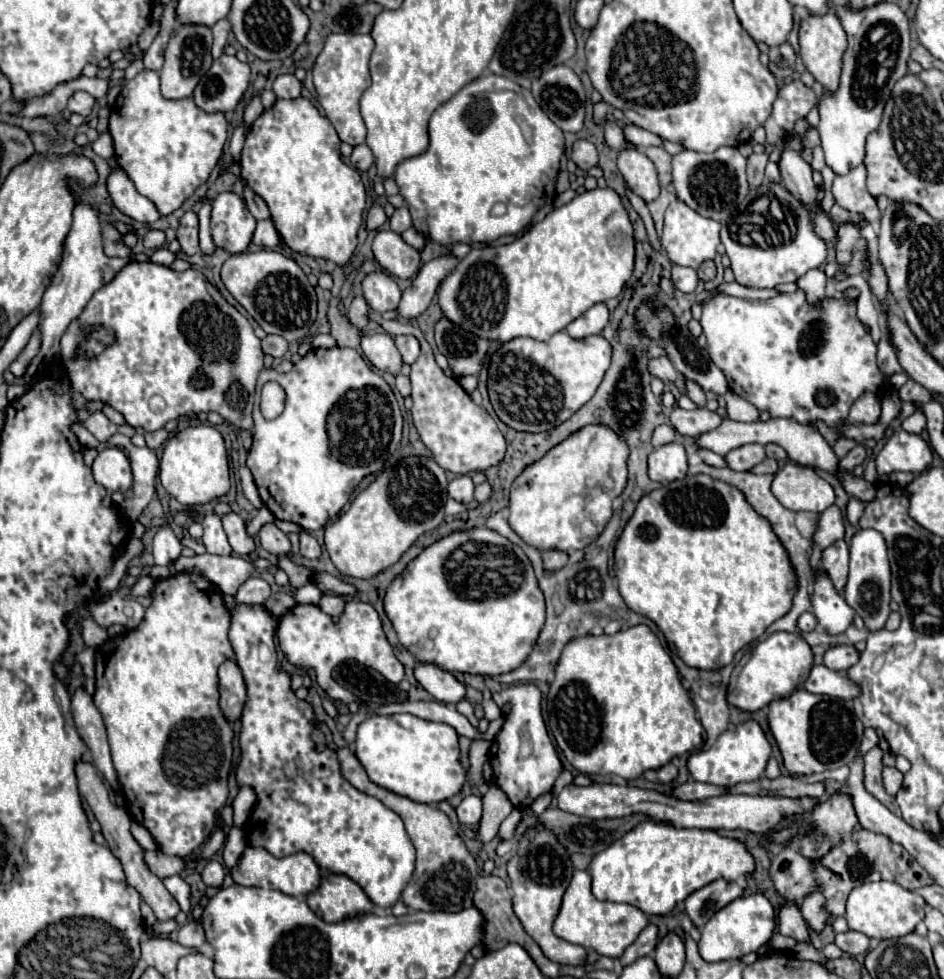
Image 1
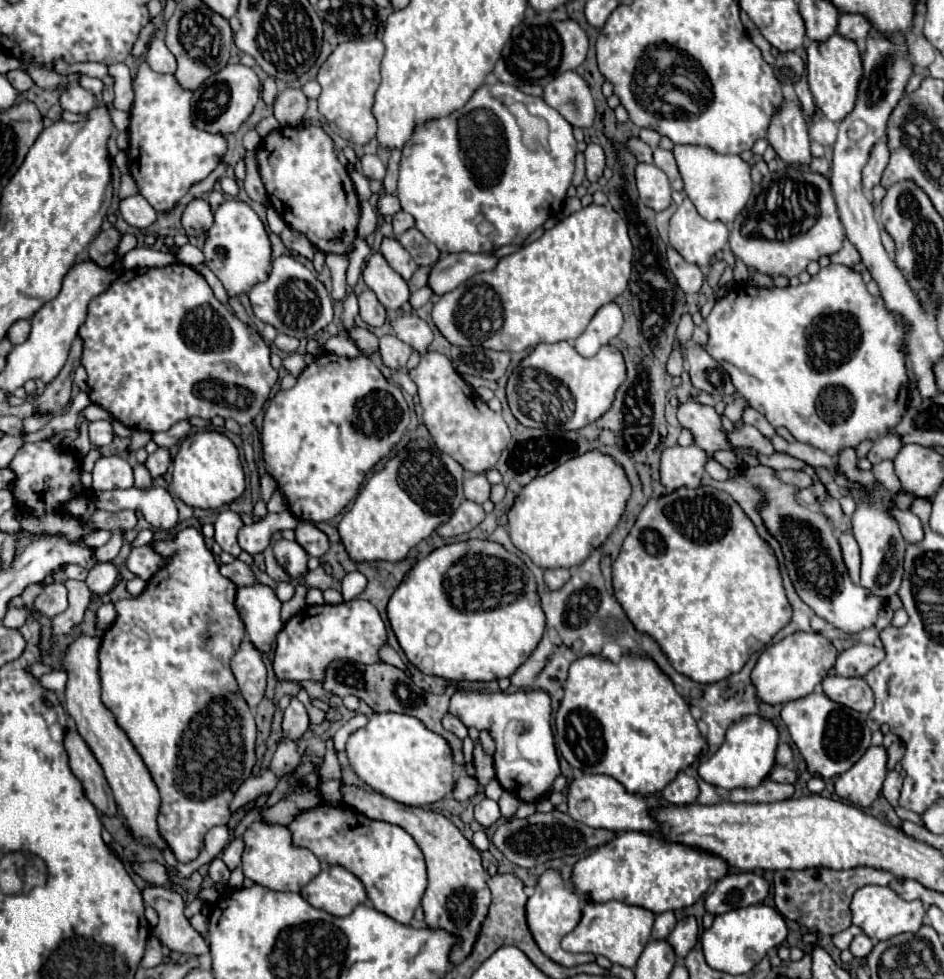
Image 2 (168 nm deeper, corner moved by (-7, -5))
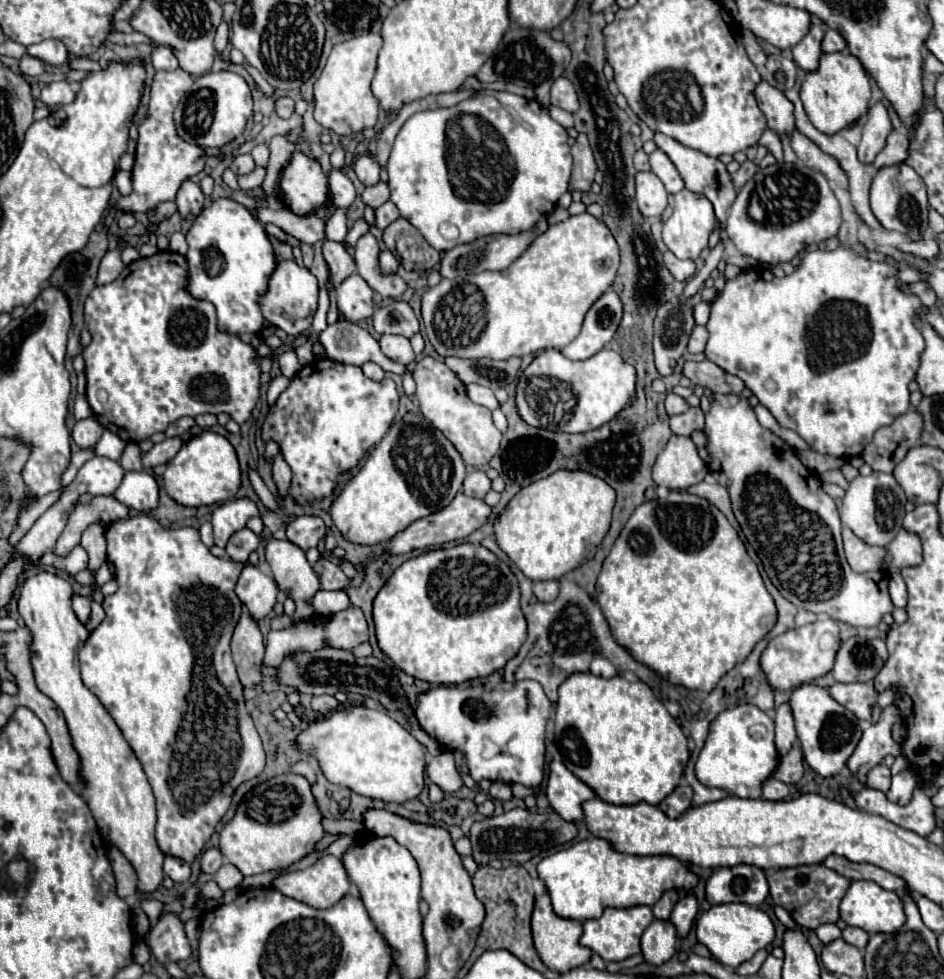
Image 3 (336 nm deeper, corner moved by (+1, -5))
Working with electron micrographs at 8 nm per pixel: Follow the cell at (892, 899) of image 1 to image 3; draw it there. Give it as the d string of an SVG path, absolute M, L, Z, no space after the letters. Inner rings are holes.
M854 881L850 885L850 889L846 891L846 895L844 895L842 903L840 903L840 917L848 925L860 927L870 935L874 935L874 933L892 933L892 931L900 929L904 925L904 921L906 921L902 897L898 893L884 891L874 881Z

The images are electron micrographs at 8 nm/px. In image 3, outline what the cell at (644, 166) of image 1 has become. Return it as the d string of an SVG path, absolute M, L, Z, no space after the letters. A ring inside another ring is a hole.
M650 171L636 173L636 201L644 217L660 217L666 209L666 189Z

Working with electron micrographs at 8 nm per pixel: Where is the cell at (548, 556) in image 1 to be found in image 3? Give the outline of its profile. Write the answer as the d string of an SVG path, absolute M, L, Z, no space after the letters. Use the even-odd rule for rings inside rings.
M536 581L534 583L534 595L540 601L554 601L554 597L558 595L558 581Z

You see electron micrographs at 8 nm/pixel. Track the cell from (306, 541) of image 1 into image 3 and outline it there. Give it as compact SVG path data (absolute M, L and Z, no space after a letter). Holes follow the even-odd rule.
M302 515L302 517L294 519L292 523L288 523L288 527L286 527L286 537L294 545L298 545L302 551L316 547L320 543L320 539L324 537L324 533L326 533L324 521L320 517L312 517L312 515Z

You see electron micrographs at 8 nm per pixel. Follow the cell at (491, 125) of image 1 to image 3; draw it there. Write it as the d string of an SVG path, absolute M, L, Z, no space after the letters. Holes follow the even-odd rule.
M487 89L477 91L472 97L460 101L458 105L454 105L450 109L414 113L396 135L396 141L394 141L394 147L390 153L390 161L388 161L388 175L390 175L388 187L390 187L390 201L398 207L400 215L406 221L410 221L436 251L450 251L456 245L470 243L470 241L486 237L486 235L516 235L516 233L528 231L532 225L536 225L540 219L548 217L554 211L556 201L562 197L562 193L568 191L570 171L572 171L572 155L570 155L570 147L568 147L568 133L562 125L558 125L551 118L544 105L513 93ZM446 225L456 227L456 233L458 233L456 239L448 239L442 235L442 227L446 227Z

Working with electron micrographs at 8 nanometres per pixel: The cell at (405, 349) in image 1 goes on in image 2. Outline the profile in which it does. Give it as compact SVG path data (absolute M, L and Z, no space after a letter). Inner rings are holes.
M406 313L406 315L396 317L392 323L392 329L398 339L412 345L420 355L424 355L428 345L432 343L432 329L428 327L428 323L424 319L420 319L414 313Z

